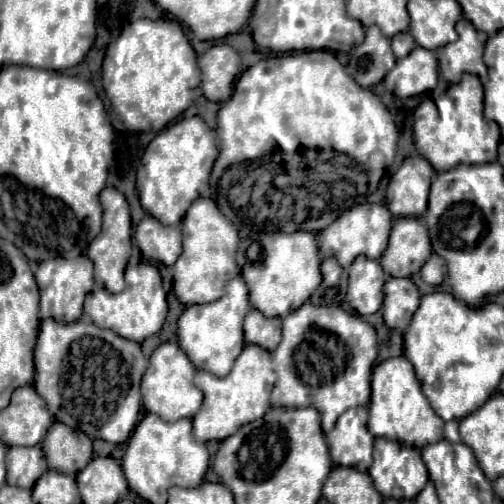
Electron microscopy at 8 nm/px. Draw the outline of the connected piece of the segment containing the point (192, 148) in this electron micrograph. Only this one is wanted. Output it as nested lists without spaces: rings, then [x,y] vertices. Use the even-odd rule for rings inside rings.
[[[200,117],[180,119],[162,129],[146,147],[137,170],[136,189],[142,207],[162,225],[180,225],[192,201],[200,197],[200,189],[210,177],[216,157],[214,131]]]

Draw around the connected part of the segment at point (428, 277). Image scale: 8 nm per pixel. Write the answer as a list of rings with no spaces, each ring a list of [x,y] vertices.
[[[436,253],[424,263],[420,271],[422,281],[428,285],[440,285],[444,281],[444,275],[446,275],[446,261]]]

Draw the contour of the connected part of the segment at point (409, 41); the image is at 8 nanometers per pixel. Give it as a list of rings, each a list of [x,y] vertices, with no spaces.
[[[408,31],[398,33],[398,35],[392,37],[392,51],[394,51],[394,55],[396,55],[398,59],[400,59],[400,57],[406,57],[414,47],[416,47],[414,37],[412,37]]]

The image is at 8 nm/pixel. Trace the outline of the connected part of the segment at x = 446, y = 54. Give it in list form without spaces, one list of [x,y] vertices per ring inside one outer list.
[[[460,19],[456,25],[458,41],[448,43],[436,51],[440,73],[448,83],[458,83],[464,73],[472,73],[478,77],[486,75],[486,65],[482,61],[484,41],[480,33],[468,19]]]

